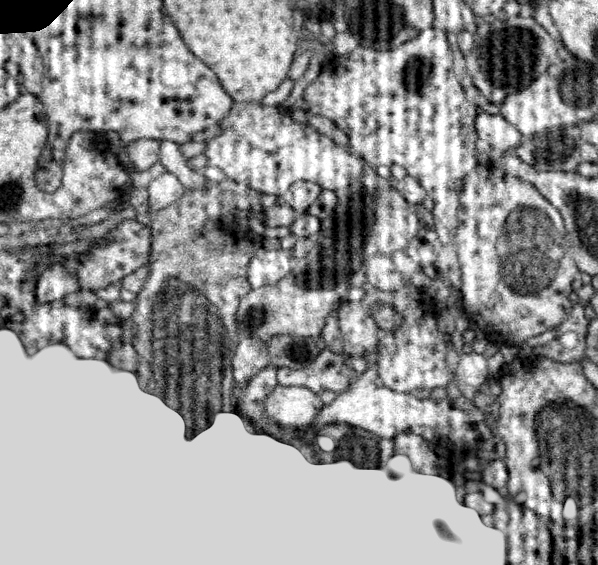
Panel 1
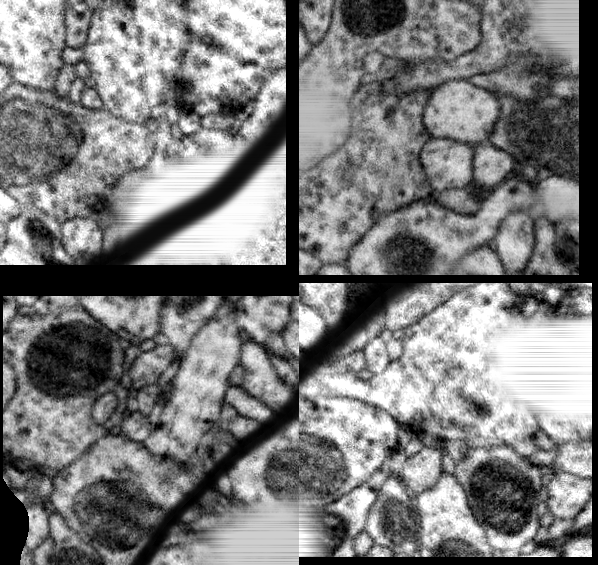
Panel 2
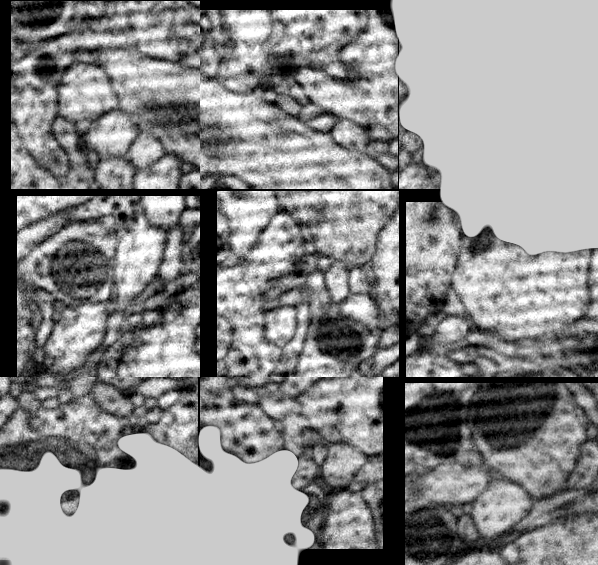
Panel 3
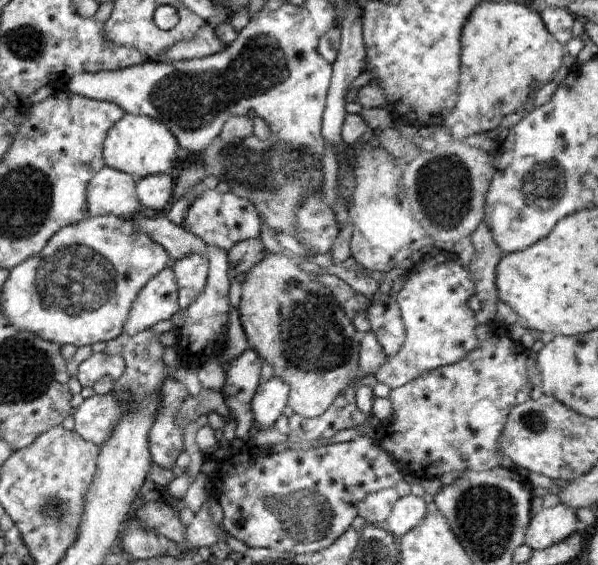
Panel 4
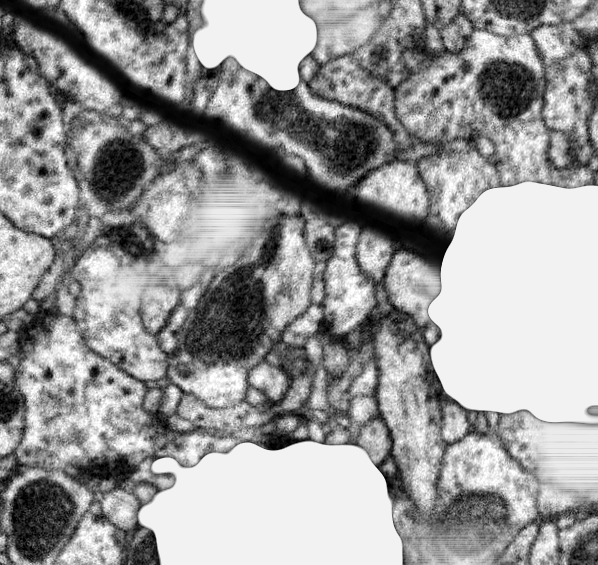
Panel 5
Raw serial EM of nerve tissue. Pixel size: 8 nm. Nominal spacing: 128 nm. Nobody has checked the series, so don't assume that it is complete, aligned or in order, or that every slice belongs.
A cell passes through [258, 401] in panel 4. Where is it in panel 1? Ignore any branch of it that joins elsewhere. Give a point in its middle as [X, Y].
[383, 273]

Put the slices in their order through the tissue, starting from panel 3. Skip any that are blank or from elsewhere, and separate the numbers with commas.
3, 1, 2, 5, 4

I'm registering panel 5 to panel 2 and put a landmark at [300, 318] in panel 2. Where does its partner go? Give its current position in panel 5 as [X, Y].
[302, 320]

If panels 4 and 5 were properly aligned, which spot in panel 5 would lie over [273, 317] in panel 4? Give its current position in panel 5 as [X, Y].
[275, 307]

